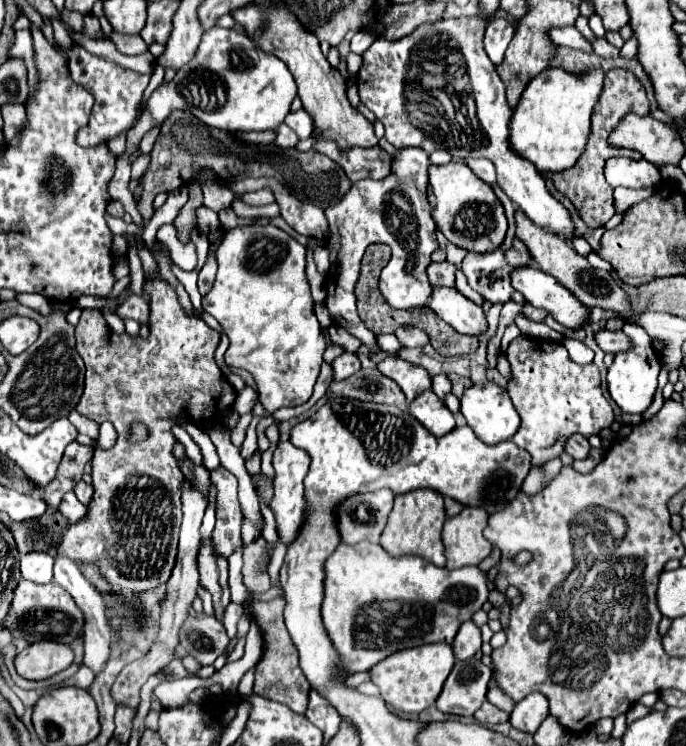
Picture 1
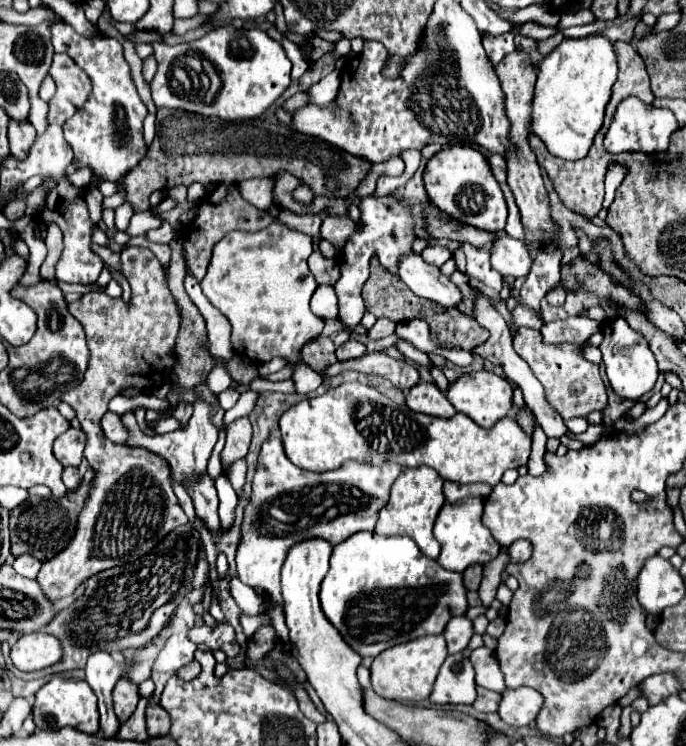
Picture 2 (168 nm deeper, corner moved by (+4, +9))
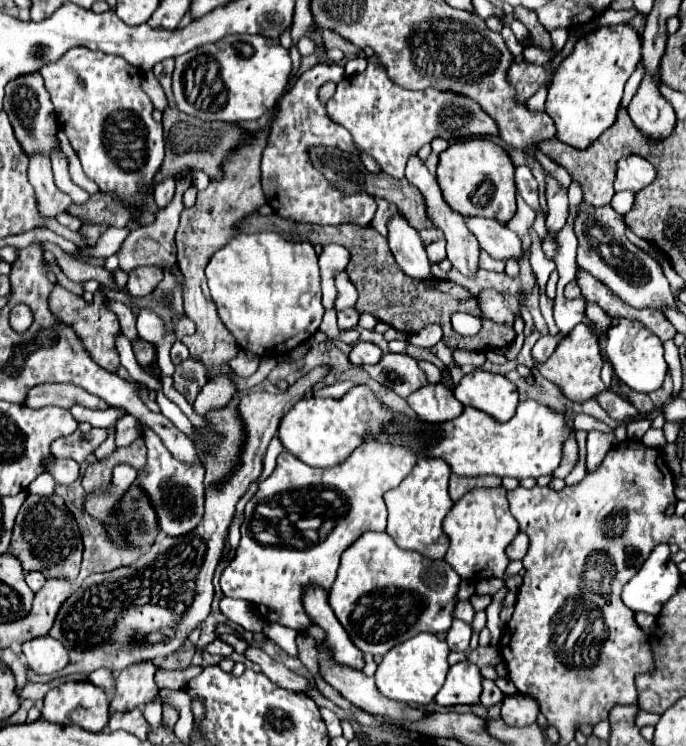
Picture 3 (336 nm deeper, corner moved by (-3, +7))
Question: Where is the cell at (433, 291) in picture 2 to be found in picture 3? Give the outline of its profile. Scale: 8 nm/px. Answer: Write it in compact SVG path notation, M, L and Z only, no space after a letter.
M397 213L387 221L387 241L389 249L395 255L399 267L411 277L417 279L431 279L433 273L429 271L429 259L425 253L425 245L419 237L419 233L407 223L407 219Z

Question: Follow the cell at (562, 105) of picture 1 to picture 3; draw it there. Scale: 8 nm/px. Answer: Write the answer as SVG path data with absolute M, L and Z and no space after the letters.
M619 23L611 27L599 27L587 37L579 39L577 45L573 47L571 55L559 65L555 71L553 83L549 85L549 95L547 95L547 115L555 121L557 127L557 139L571 145L571 147L589 147L605 129L611 127L617 119L617 109L623 97L623 89L631 73L635 71L637 63L641 61L641 37L633 29L631 23Z

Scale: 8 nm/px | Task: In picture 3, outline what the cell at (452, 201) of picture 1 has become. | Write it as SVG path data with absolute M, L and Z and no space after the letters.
M469 139L451 145L439 155L437 179L451 209L465 217L479 215L507 223L515 215L515 165L507 151L491 139Z

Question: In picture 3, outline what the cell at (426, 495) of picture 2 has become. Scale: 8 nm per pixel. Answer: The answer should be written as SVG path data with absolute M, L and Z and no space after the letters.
M439 457L419 459L411 469L411 473L401 481L401 485L383 495L387 513L389 513L387 533L395 539L399 547L419 551L421 555L431 559L445 557L449 547L449 537L443 533L441 521L453 507L453 501L447 493L449 475L451 475L451 469L443 459Z

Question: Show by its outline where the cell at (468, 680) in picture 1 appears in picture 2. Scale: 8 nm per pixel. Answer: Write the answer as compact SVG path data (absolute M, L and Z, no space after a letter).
M464 653L448 655L430 695L432 703L474 703L474 667Z

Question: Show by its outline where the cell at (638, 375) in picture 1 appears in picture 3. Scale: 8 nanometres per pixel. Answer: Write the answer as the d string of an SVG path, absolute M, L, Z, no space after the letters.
M613 319L611 327L607 331L607 355L613 363L615 373L619 379L639 391L639 393L651 393L657 391L663 385L663 379L667 375L667 363L663 359L663 343L657 335L653 335L645 325L631 319Z

